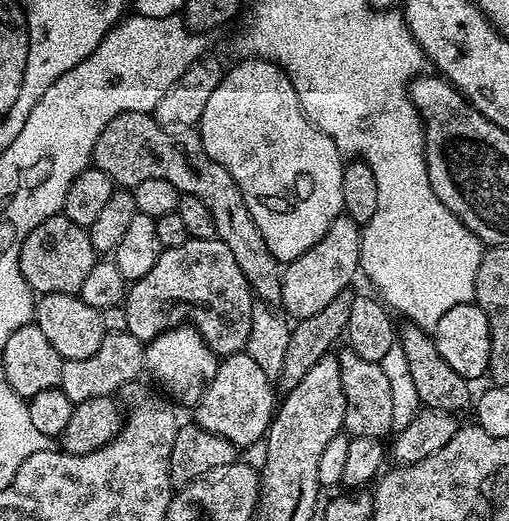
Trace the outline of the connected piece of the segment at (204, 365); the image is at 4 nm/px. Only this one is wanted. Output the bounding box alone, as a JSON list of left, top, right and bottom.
[145,326,219,406]

